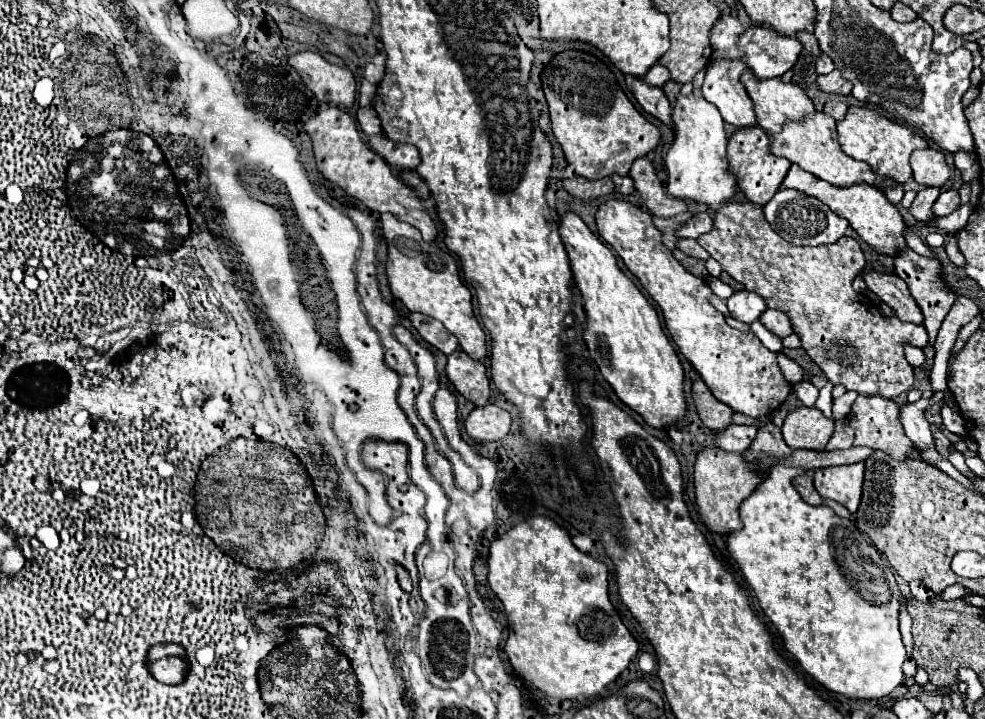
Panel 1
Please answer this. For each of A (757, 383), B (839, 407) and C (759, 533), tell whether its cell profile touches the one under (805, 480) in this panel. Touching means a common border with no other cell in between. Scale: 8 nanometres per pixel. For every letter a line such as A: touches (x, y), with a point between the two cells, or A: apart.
A: apart
B: apart
C: touches (799, 494)

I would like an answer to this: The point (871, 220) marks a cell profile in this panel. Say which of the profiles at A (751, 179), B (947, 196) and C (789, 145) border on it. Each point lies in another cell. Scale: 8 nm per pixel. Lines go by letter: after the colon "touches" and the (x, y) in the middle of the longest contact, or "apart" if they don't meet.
A: touches (785, 175)
B: apart
C: touches (831, 183)

